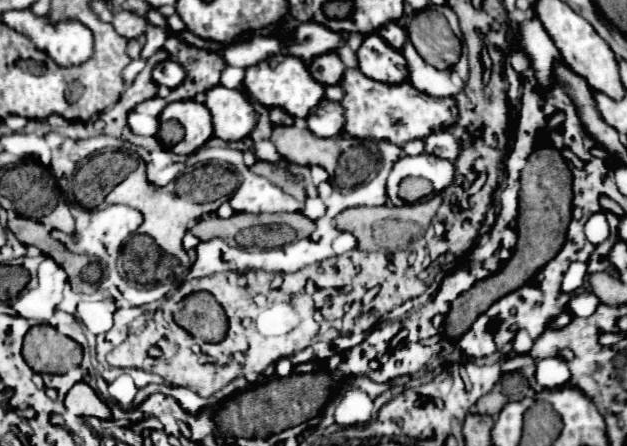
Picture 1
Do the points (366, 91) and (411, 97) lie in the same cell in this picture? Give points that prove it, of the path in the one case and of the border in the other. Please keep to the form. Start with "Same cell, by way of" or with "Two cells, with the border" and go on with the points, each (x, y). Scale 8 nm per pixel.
Same cell, by way of (388, 99)

